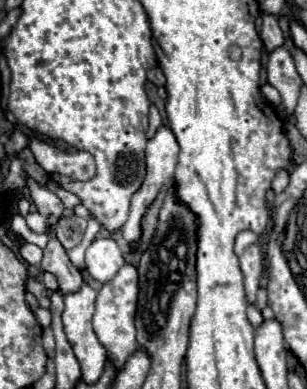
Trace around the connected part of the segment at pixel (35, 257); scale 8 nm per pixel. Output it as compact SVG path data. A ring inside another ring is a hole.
M25 244L21 248L21 258L27 264L31 264L31 266L39 266L41 264L41 258L43 258L43 250L39 246L35 246L35 244Z

